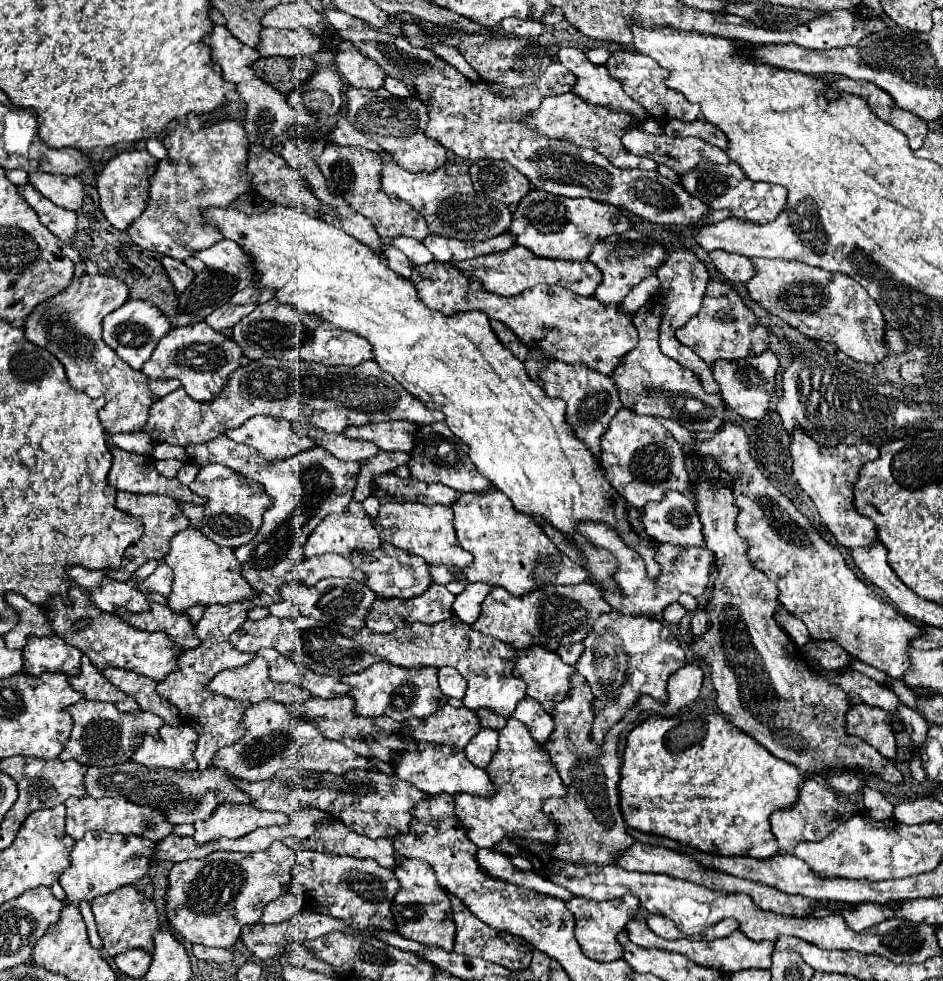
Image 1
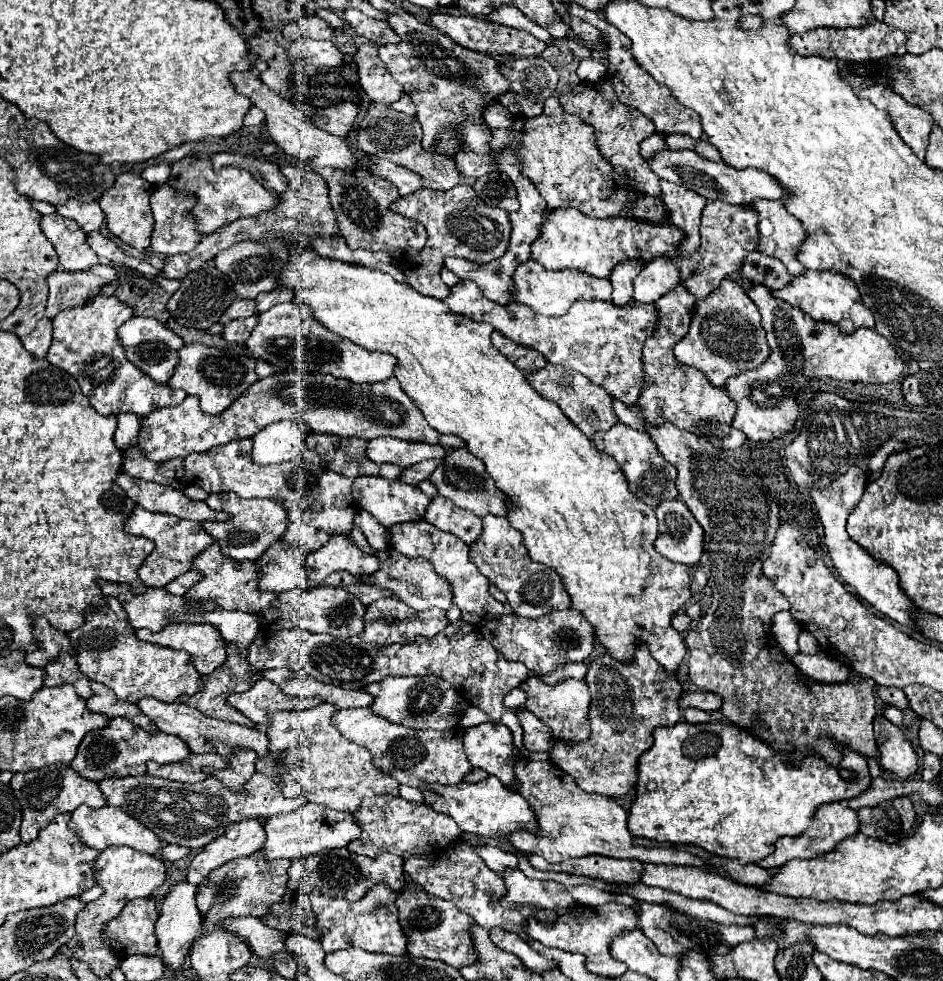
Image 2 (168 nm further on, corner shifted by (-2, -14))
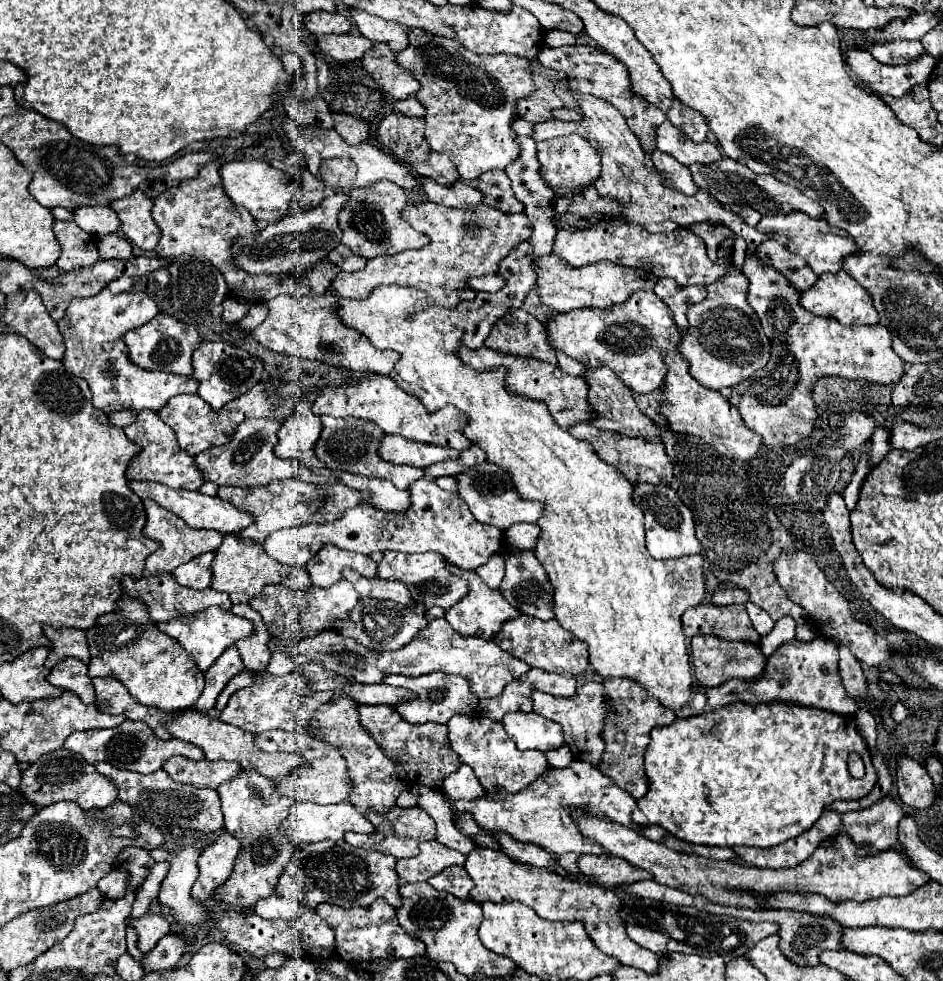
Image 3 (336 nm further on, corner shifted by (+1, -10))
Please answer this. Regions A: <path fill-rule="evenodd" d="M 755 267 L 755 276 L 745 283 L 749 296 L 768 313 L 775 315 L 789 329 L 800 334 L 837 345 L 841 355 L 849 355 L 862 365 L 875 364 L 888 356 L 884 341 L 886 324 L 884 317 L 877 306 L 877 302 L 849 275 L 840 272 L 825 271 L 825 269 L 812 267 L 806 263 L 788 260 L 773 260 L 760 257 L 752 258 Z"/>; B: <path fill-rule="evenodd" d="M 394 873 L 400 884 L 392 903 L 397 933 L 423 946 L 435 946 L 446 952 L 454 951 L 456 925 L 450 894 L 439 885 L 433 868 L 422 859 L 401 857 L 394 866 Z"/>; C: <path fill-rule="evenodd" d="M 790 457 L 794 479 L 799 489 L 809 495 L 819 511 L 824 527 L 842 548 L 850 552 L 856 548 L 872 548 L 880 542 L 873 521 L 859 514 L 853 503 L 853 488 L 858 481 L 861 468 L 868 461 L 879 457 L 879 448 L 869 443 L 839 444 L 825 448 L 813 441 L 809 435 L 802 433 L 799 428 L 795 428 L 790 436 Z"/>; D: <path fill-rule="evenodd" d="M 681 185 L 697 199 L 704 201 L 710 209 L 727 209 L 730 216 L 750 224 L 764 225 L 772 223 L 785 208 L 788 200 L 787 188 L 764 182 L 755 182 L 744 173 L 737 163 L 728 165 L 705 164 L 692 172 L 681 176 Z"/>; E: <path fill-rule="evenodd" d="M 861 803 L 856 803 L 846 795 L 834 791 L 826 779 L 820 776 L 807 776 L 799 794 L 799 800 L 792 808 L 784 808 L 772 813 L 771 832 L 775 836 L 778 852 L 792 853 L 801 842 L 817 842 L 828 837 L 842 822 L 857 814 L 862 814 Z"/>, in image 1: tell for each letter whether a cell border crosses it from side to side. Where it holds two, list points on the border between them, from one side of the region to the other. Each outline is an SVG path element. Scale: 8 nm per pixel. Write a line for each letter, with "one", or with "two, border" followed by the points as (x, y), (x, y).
A: one
B: one
C: one
D: one
E: one

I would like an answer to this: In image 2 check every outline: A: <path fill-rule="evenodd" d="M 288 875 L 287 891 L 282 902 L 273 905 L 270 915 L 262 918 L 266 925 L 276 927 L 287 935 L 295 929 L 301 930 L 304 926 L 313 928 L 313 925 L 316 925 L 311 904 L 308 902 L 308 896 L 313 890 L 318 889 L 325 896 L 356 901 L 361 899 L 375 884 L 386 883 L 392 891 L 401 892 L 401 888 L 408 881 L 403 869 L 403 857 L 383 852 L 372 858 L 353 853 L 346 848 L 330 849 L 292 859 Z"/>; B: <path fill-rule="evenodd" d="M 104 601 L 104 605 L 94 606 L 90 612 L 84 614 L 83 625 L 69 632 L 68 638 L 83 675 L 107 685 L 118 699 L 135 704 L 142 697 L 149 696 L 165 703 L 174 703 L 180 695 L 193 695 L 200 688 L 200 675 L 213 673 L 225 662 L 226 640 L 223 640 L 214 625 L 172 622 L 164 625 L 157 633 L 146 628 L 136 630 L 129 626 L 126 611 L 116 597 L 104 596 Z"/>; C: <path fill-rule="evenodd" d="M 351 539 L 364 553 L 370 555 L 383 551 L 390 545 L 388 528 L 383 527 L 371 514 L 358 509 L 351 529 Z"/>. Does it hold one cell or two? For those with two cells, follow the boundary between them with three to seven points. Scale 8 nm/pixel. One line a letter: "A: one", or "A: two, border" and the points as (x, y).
A: one
B: two, border (136, 630), (134, 634), (141, 640), (185, 651), (200, 674)
C: two, border (354, 526), (356, 525), (361, 530), (368, 543), (377, 552)

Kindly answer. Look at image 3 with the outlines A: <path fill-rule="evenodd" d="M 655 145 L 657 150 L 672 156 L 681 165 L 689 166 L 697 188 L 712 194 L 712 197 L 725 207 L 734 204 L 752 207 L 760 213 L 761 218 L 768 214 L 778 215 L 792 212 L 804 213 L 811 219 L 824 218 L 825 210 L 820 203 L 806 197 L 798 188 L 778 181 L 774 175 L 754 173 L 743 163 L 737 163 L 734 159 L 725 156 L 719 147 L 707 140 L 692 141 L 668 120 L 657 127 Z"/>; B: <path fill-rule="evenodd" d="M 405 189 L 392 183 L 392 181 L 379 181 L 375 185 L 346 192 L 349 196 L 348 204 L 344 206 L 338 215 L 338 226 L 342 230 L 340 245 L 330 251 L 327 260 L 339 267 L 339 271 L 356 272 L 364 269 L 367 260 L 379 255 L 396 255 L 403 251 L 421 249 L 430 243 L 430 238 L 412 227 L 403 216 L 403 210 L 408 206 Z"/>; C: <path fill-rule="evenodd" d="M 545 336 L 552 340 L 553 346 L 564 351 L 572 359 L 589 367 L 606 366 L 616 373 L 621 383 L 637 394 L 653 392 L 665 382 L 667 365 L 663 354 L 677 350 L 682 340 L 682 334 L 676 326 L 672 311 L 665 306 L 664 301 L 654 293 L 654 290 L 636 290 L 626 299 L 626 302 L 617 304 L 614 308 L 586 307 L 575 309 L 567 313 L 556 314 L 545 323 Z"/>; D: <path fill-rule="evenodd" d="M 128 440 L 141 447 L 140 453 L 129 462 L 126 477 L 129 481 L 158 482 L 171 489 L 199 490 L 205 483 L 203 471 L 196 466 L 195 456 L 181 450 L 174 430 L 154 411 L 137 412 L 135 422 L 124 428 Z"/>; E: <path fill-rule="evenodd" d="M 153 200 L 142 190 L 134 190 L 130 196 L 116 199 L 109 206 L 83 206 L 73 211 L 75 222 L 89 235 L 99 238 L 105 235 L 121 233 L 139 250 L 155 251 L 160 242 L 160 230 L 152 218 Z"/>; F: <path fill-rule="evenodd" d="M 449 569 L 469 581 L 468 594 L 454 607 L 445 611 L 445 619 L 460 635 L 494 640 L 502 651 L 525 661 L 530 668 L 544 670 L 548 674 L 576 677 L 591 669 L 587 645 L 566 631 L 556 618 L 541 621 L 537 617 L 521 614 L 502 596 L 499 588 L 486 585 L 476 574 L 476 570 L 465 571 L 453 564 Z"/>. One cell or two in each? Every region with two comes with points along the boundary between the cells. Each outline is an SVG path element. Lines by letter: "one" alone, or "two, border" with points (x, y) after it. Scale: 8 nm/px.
A: two, border (723, 154), (714, 162), (693, 162), (689, 166)
B: two, border (341, 241), (346, 247), (367, 259)
C: one
D: one
E: two, border (108, 206), (118, 216), (120, 232)
F: two, border (520, 613), (516, 618), (506, 620), (501, 625), (494, 639)

